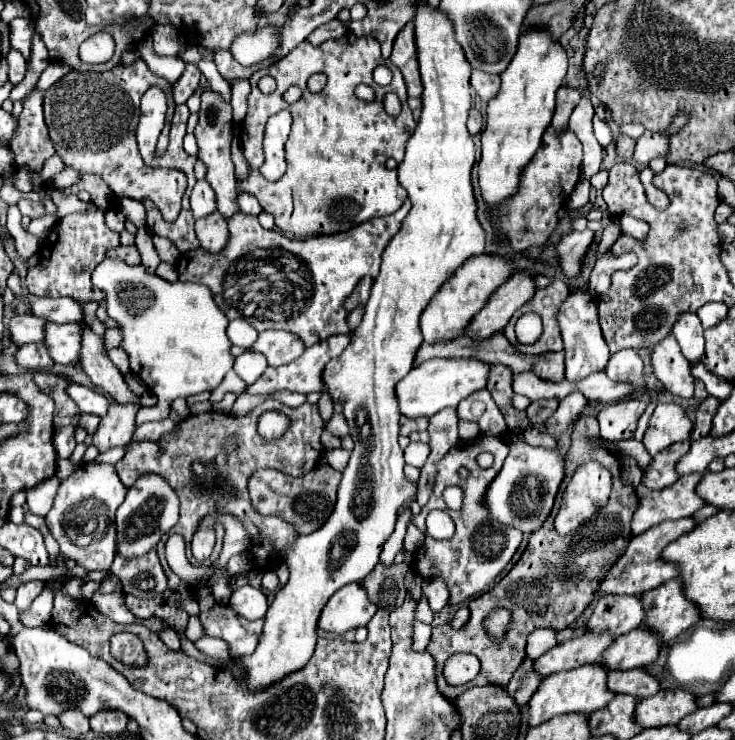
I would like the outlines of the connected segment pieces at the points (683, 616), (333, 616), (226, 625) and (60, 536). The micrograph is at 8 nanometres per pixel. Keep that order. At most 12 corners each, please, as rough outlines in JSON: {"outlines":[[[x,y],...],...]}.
{"outlines":[[[682,580],[640,594],[642,626],[672,642],[700,620]],[[362,586],[340,588],[322,608],[318,628],[342,636],[366,626],[378,606]],[[228,604],[198,614],[204,634],[230,656],[256,650],[264,620],[242,620]],[[88,462],[62,480],[46,526],[86,570],[116,556],[114,514],[128,490]]]}

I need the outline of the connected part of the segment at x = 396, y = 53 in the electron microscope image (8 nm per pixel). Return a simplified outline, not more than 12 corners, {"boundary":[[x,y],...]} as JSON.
{"boundary":[[414,24],[394,40],[390,60],[404,74],[408,96],[422,96]]}

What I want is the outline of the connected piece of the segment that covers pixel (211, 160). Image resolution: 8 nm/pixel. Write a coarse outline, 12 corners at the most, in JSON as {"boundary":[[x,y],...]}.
{"boundary":[[202,94],[194,130],[218,212],[238,212],[230,160],[232,106]]}

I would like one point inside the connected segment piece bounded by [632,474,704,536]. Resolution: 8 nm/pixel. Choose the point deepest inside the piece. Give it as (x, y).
(680, 500)

